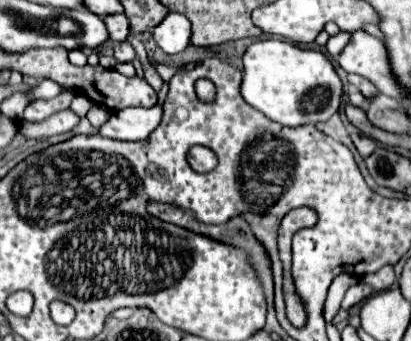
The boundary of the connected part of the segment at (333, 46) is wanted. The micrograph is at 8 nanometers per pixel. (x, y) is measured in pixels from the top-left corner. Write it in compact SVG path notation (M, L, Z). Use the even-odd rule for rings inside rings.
M346 31L338 33L336 37L330 37L330 41L328 41L328 45L326 45L326 49L328 49L328 55L330 55L332 59L336 59L336 57L340 55L342 47L348 43L348 39L350 39L350 33L346 33Z

